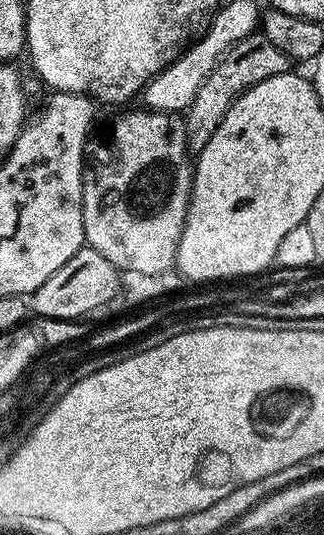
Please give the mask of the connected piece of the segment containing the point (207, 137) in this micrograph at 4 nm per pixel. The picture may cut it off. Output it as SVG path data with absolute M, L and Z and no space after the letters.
M255 33L236 44L219 61L216 69L212 69L208 81L200 85L200 93L192 97L192 105L184 112L187 148L194 153L202 151L204 145L212 141L212 133L216 133L220 121L224 121L228 109L237 101L242 92L260 81L268 81L268 77L283 75L285 71L291 70L291 67L292 60L280 49L276 49L276 45L272 45L272 41L268 41L261 34Z

